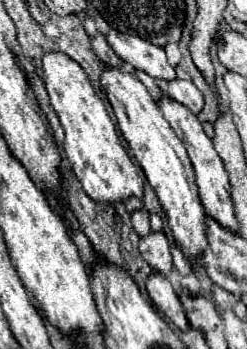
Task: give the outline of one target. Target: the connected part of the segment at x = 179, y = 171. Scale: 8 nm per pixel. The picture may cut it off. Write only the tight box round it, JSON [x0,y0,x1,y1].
[102,67,208,259]

